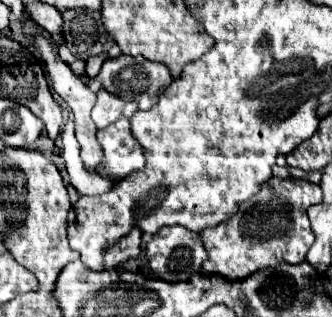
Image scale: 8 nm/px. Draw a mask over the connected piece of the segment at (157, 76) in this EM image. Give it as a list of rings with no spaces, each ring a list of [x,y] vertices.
[[[121,54],[119,58],[107,58],[103,62],[101,72],[91,80],[83,78],[83,82],[91,86],[95,92],[105,88],[107,92],[113,92],[113,96],[121,96],[121,100],[125,102],[137,102],[139,110],[149,110],[159,100],[159,94],[163,92],[163,88],[167,88],[173,82],[173,76],[169,68],[165,68],[165,64],[161,62],[151,62],[145,58],[133,58],[133,56]]]

